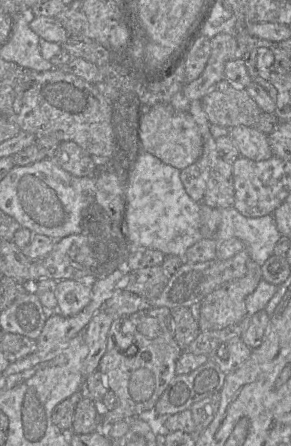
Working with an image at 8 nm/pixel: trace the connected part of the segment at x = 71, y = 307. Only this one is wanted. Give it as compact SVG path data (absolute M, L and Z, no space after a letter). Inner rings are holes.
M61 280L57 281L56 298L57 310L53 313L59 313L65 317L75 316L80 313L91 301L92 286L96 280Z

